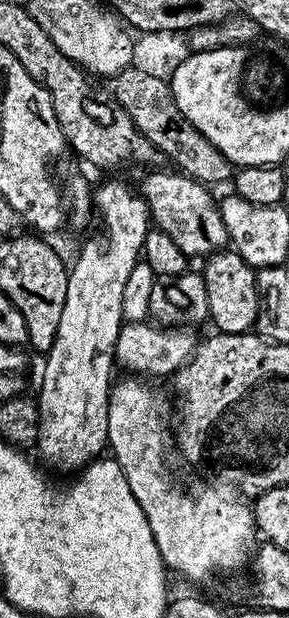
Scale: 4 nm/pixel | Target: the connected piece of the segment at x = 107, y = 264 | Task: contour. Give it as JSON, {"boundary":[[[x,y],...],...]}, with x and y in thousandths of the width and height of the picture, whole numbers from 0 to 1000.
{"boundary":[[[374,291],[325,311],[325,337],[346,343],[346,356],[360,361],[360,382],[332,382],[322,388],[304,388],[291,395],[291,403],[263,414],[263,422],[246,422],[235,443],[235,461],[228,463],[228,495],[215,495],[215,515],[201,521],[201,540],[187,547],[187,560],[149,578],[152,610],[138,615],[138,641],[131,639],[131,659],[138,662],[138,707],[125,712],[125,725],[138,738],[180,757],[197,757],[208,764],[249,764],[287,761],[349,736],[346,730],[363,730],[374,715],[374,636],[388,633],[394,607],[388,595],[401,589],[401,560],[422,550],[422,526],[433,523],[422,505],[422,476],[433,474],[436,453],[450,448],[453,437],[474,422],[488,419],[505,392],[505,379],[519,374],[519,351],[512,348],[512,328],[498,325],[495,316],[481,309],[457,311],[443,298],[426,298],[415,291]]]}

